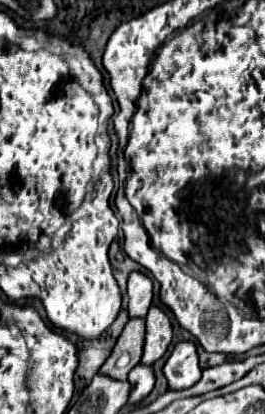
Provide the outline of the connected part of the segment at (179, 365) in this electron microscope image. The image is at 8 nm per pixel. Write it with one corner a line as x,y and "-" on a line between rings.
178,342
164,364
168,390
184,390
200,380
202,368
194,342

